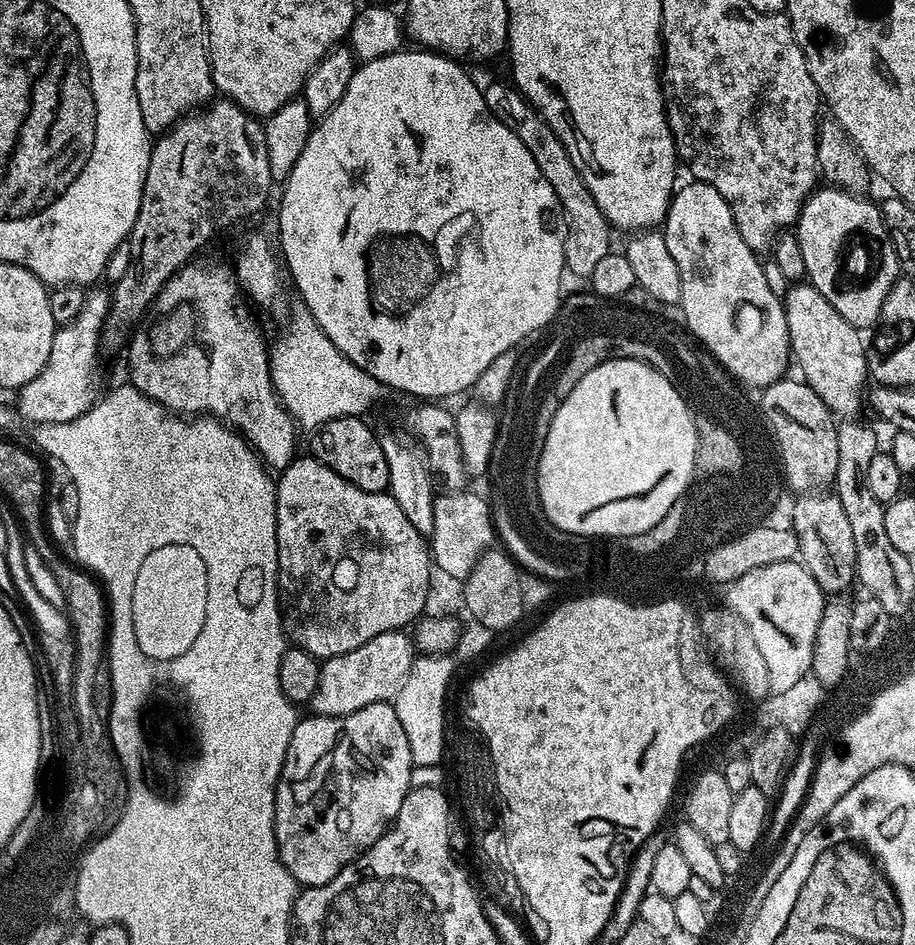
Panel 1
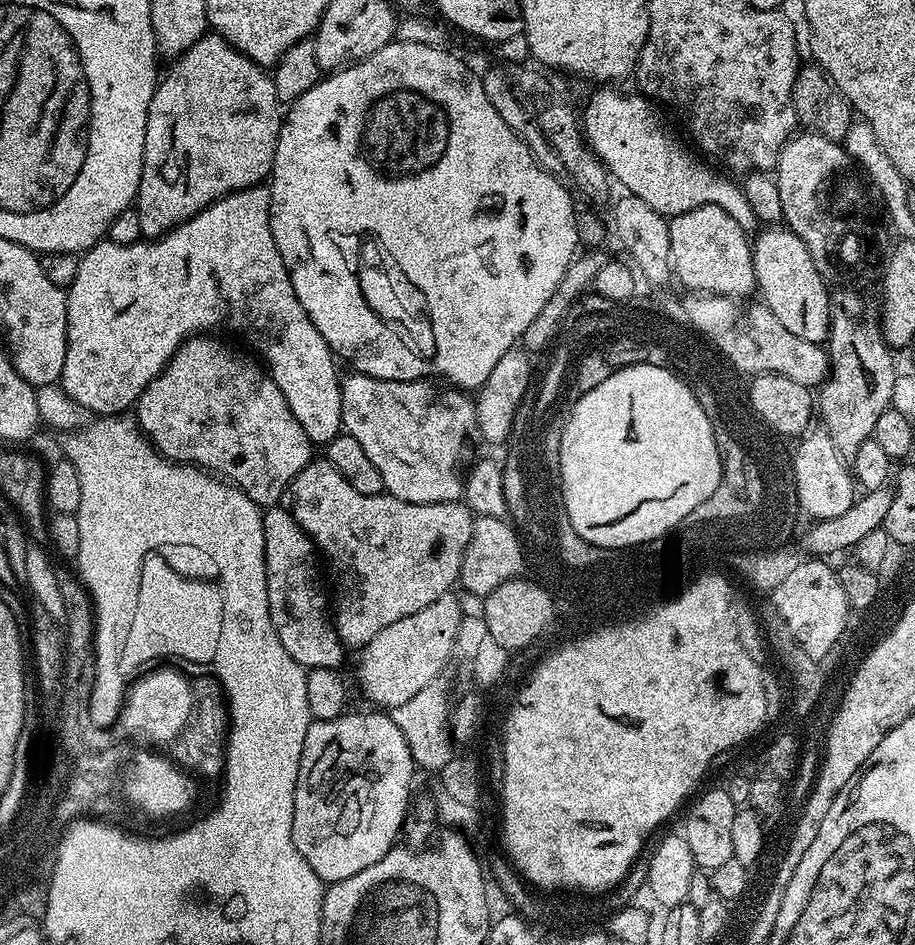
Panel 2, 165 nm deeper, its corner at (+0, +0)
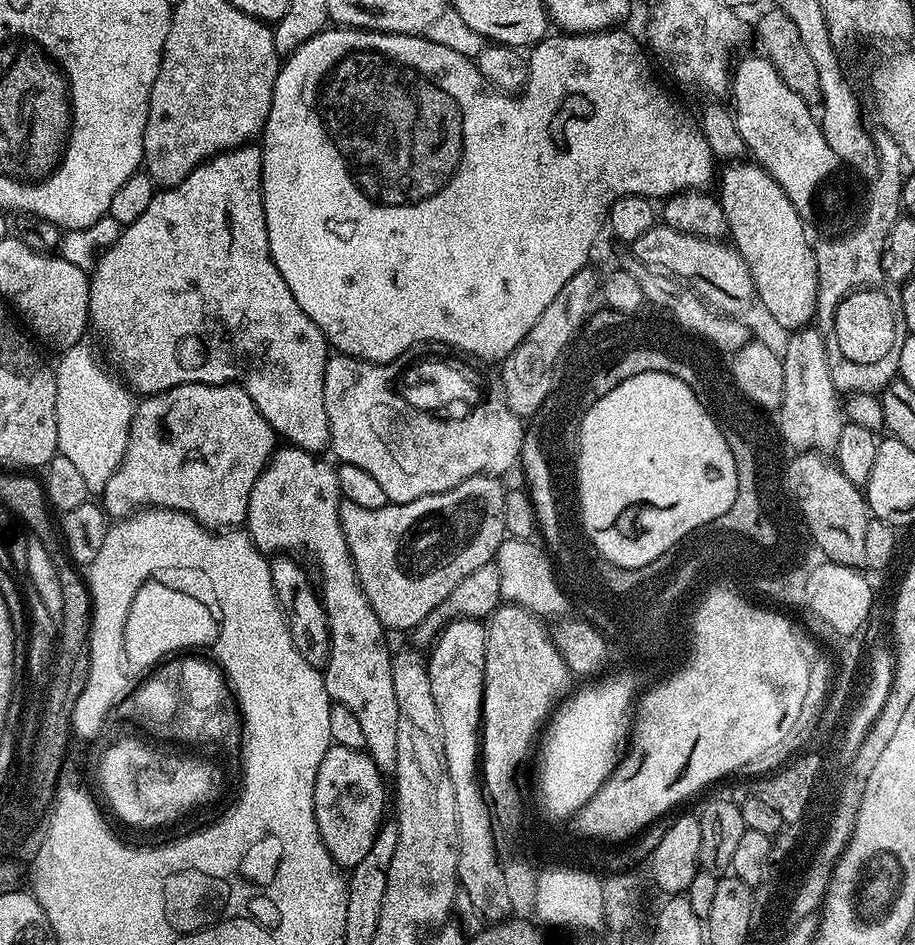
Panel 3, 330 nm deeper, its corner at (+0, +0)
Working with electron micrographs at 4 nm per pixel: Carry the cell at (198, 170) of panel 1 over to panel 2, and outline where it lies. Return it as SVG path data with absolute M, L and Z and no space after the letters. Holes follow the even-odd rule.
M206 34L194 42L182 55L175 57L172 69L159 77L156 88L151 92L148 101L148 117L146 130L142 134L142 159L140 162L140 187L134 192L134 207L142 225L142 237L155 238L172 231L182 222L186 222L194 214L198 214L206 206L210 206L223 196L237 192L243 188L252 188L256 184L264 184L272 175L274 166L274 150L278 146L280 126L282 123L282 103L275 93L272 76L261 65L255 64L246 54L242 54L234 45L215 34Z

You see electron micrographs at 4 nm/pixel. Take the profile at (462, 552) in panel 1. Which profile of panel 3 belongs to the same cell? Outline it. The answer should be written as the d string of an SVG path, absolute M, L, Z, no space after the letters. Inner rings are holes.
M507 537L496 551L494 563L499 571L500 596L505 603L517 604L541 618L554 615L560 618L569 613L569 597L561 588L549 555L539 543Z

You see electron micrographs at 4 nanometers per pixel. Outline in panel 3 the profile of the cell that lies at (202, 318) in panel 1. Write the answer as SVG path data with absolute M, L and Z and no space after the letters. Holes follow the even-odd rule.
M183 384L174 386L165 392L156 392L152 396L143 397L135 405L135 412L132 418L132 425L129 428L128 445L125 448L124 457L121 464L110 475L110 480L102 493L102 507L109 517L127 518L134 512L139 512L146 508L169 508L175 512L184 512L188 516L193 516L198 523L204 525L209 530L232 530L245 523L248 514L248 495L250 490L254 490L254 482L262 474L264 467L268 465L268 459L278 447L278 437L272 431L266 418L254 406L250 394L242 390L236 384Z

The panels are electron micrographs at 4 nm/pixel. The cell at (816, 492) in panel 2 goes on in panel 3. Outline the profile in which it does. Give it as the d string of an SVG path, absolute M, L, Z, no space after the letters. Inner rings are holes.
M805 326L795 329L782 347L782 382L784 397L778 409L778 429L783 443L792 450L815 450L835 453L838 437L846 422L841 397L830 378L830 362L824 336L819 327Z

